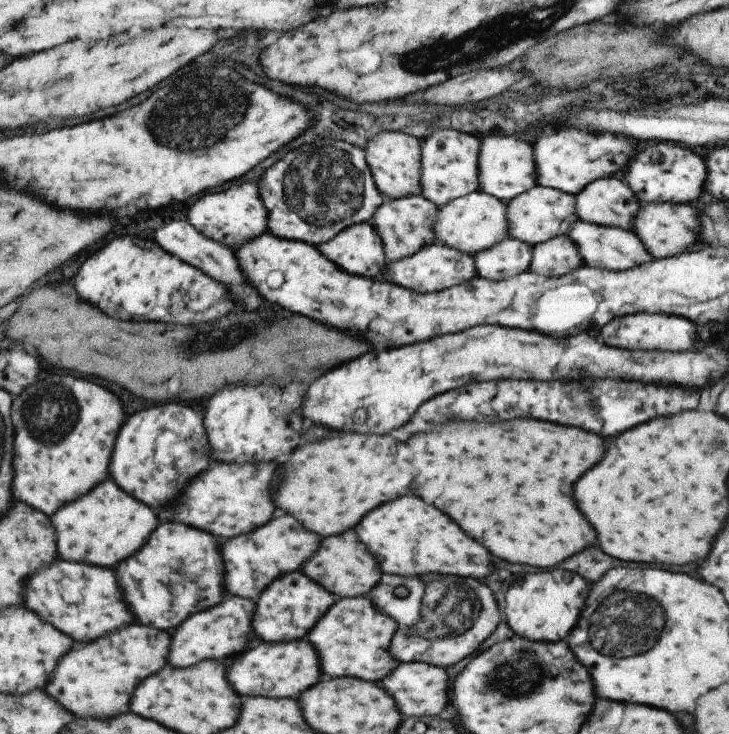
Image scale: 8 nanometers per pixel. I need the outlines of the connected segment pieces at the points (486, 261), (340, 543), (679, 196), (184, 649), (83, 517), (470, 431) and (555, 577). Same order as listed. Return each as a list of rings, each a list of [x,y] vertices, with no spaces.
[[[508,237],[500,244],[473,255],[478,276],[493,281],[512,278],[529,270],[532,247]]]
[[[354,530],[338,536],[323,537],[319,549],[303,564],[301,570],[309,579],[315,580],[340,599],[369,596],[369,592],[380,582],[377,558],[359,542]]]
[[[670,141],[648,144],[624,169],[624,181],[637,194],[642,204],[674,203],[688,205],[688,202],[694,202],[700,196],[707,183],[706,164],[692,150],[686,145]]]
[[[231,595],[212,608],[190,615],[172,636],[172,652],[168,662],[174,668],[186,668],[208,658],[222,660],[243,653],[250,642],[256,609],[256,601]]]
[[[112,480],[100,484],[100,488],[94,488],[80,500],[66,504],[52,516],[51,522],[56,528],[58,552],[64,560],[106,568],[112,568],[138,552],[158,526],[156,514],[148,506],[122,492]]]
[[[528,418],[498,424],[454,422],[440,428],[430,426],[426,436],[412,440],[414,456],[432,462],[426,468],[434,472],[428,474],[434,478],[418,492],[494,556],[552,568],[596,540],[596,532],[578,510],[572,490],[574,482],[604,458],[606,442],[610,444],[612,438],[602,438],[600,446],[598,434]]]
[[[562,568],[542,570],[526,576],[522,582],[514,582],[508,588],[504,598],[504,616],[518,636],[540,640],[541,643],[555,643],[564,640],[568,632],[576,626],[588,592],[588,582],[578,574],[566,572]]]

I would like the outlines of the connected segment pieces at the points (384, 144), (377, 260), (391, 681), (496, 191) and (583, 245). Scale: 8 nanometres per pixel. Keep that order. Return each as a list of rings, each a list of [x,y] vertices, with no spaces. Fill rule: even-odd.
[[[384,131],[368,141],[366,160],[373,181],[388,200],[421,196],[421,141],[401,131]]]
[[[370,222],[345,228],[317,249],[350,274],[378,276],[388,264],[380,233]]]
[[[400,663],[382,682],[382,686],[396,701],[397,709],[405,717],[433,717],[451,704],[448,700],[446,669],[426,663]]]
[[[492,136],[480,138],[479,183],[480,189],[505,203],[530,190],[537,184],[537,168],[532,142],[519,136]]]
[[[579,220],[571,226],[568,236],[579,248],[580,254],[588,267],[609,271],[627,271],[628,269],[652,262],[655,259],[651,252],[648,252],[643,240],[640,240],[640,237],[632,230],[598,226]]]

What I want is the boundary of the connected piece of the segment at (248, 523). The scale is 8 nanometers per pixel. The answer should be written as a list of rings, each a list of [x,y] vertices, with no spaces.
[[[276,462],[270,464],[214,464],[200,473],[186,487],[186,508],[184,494],[180,496],[178,508],[168,508],[166,518],[186,523],[194,528],[209,532],[219,540],[228,540],[249,532],[270,522],[276,506],[272,502],[270,486],[276,480]]]

